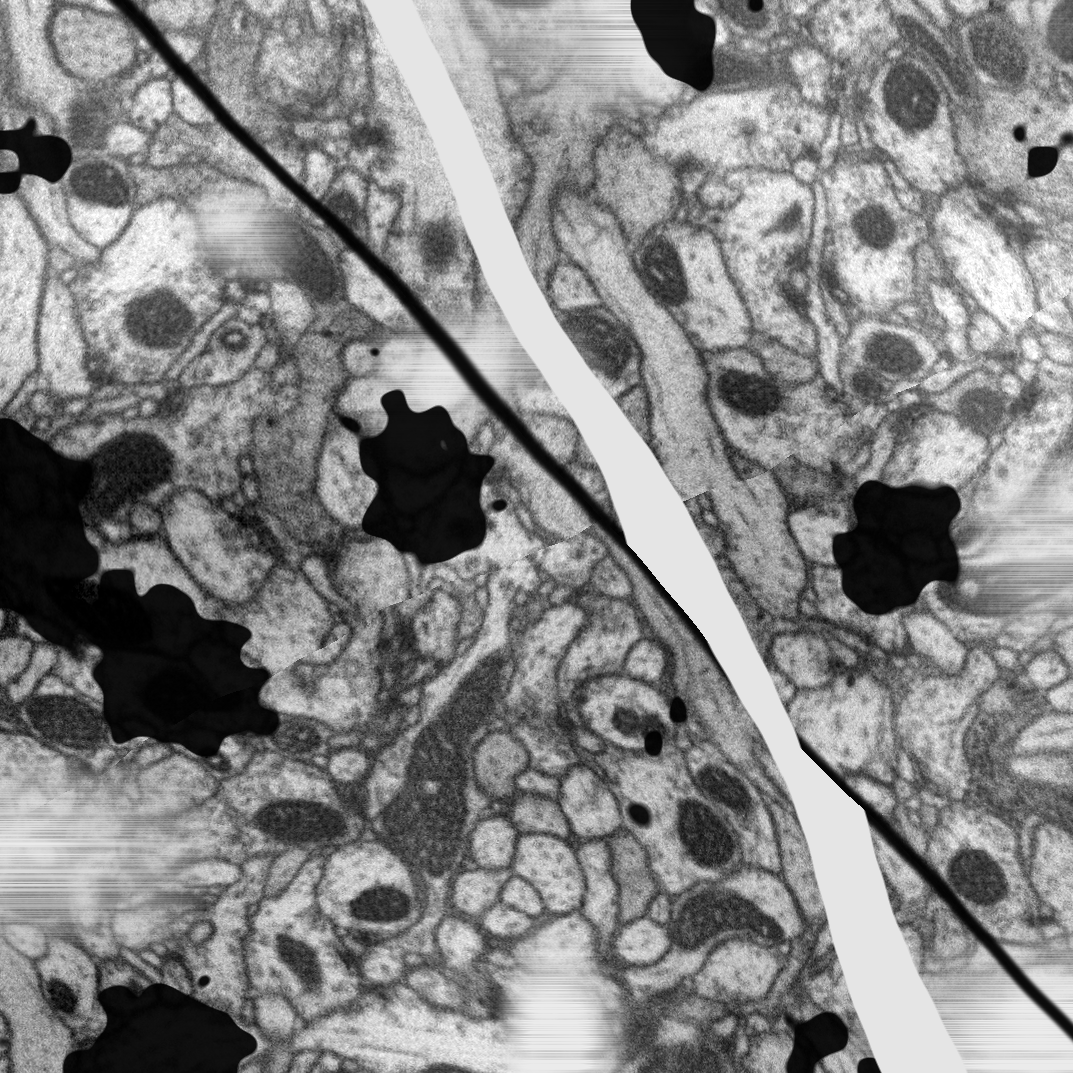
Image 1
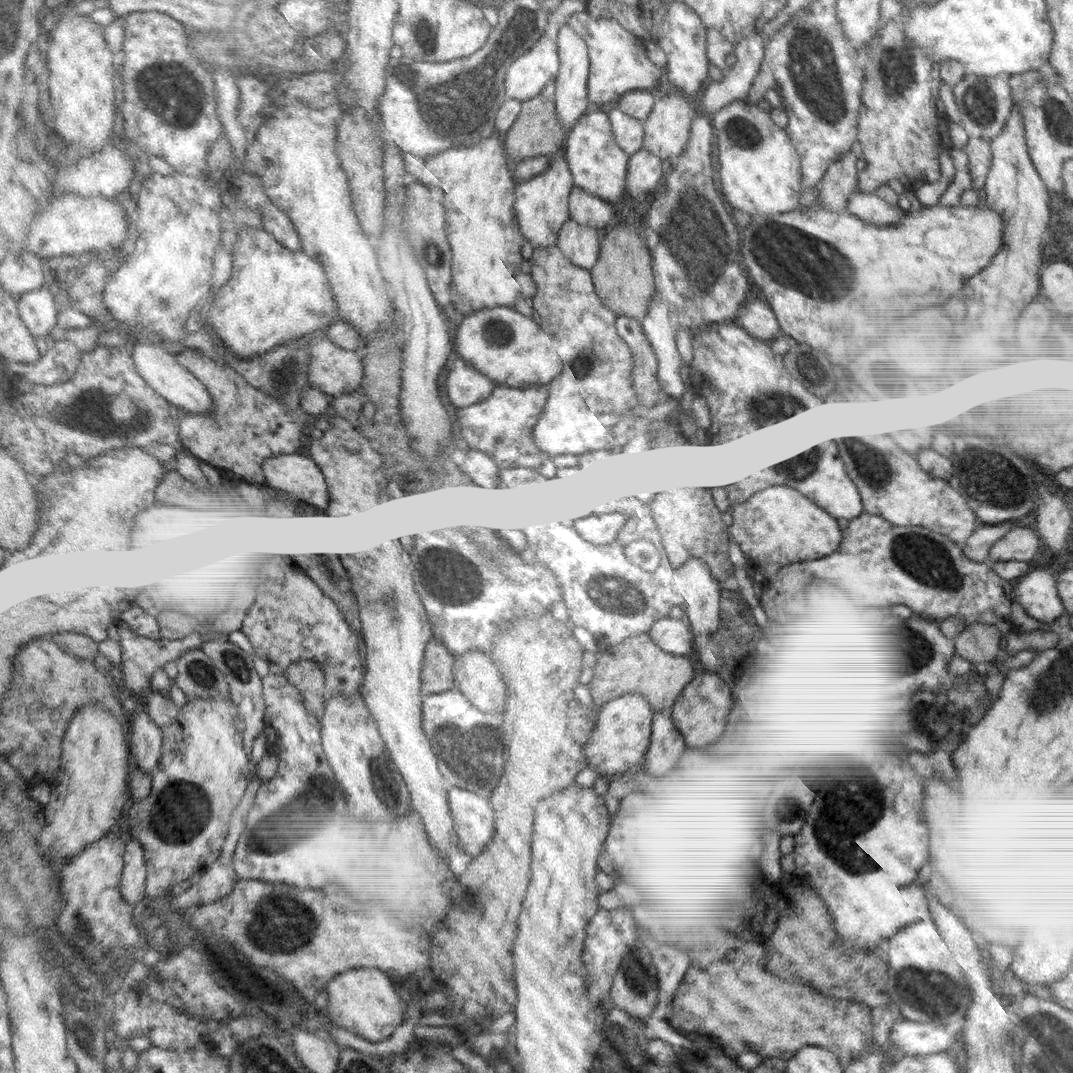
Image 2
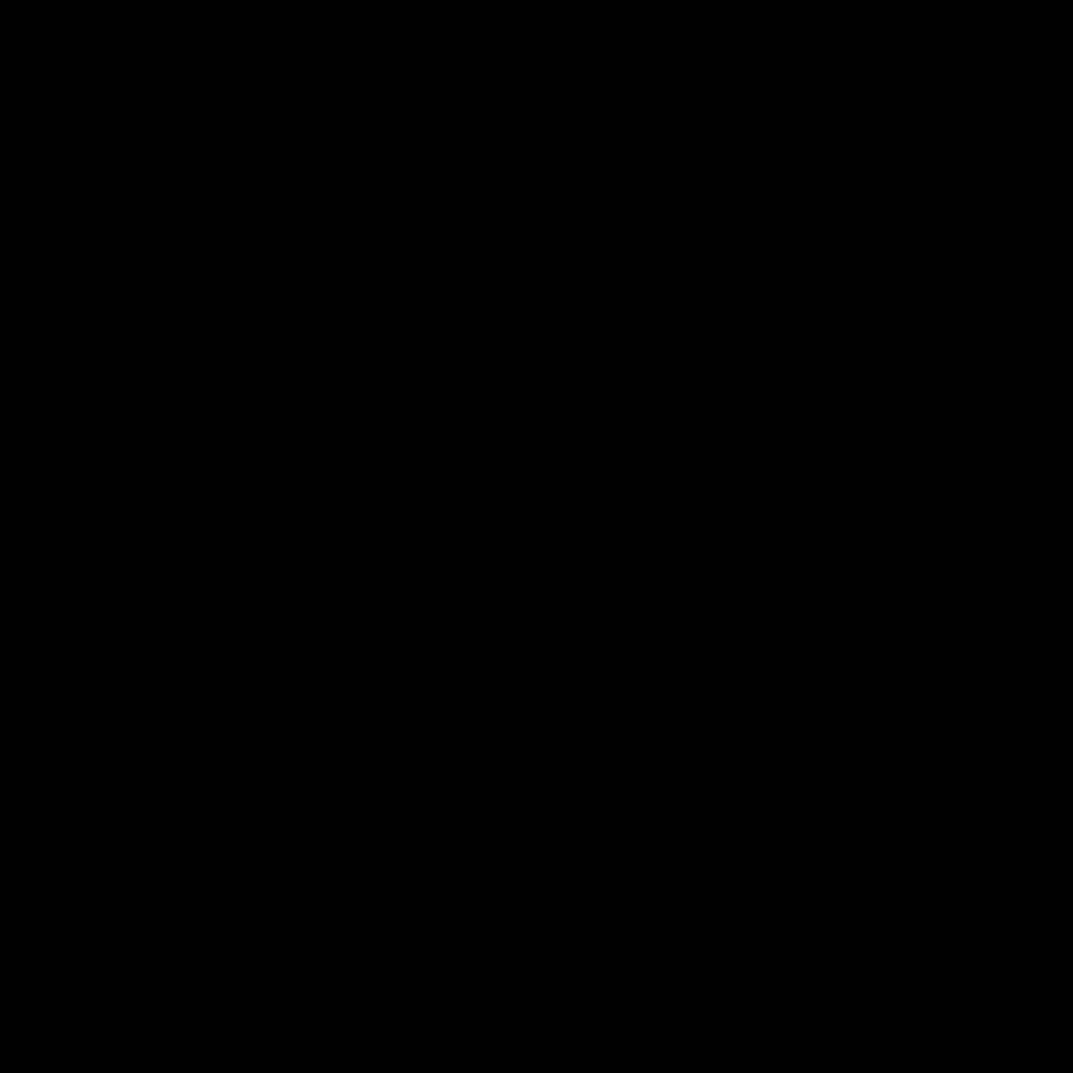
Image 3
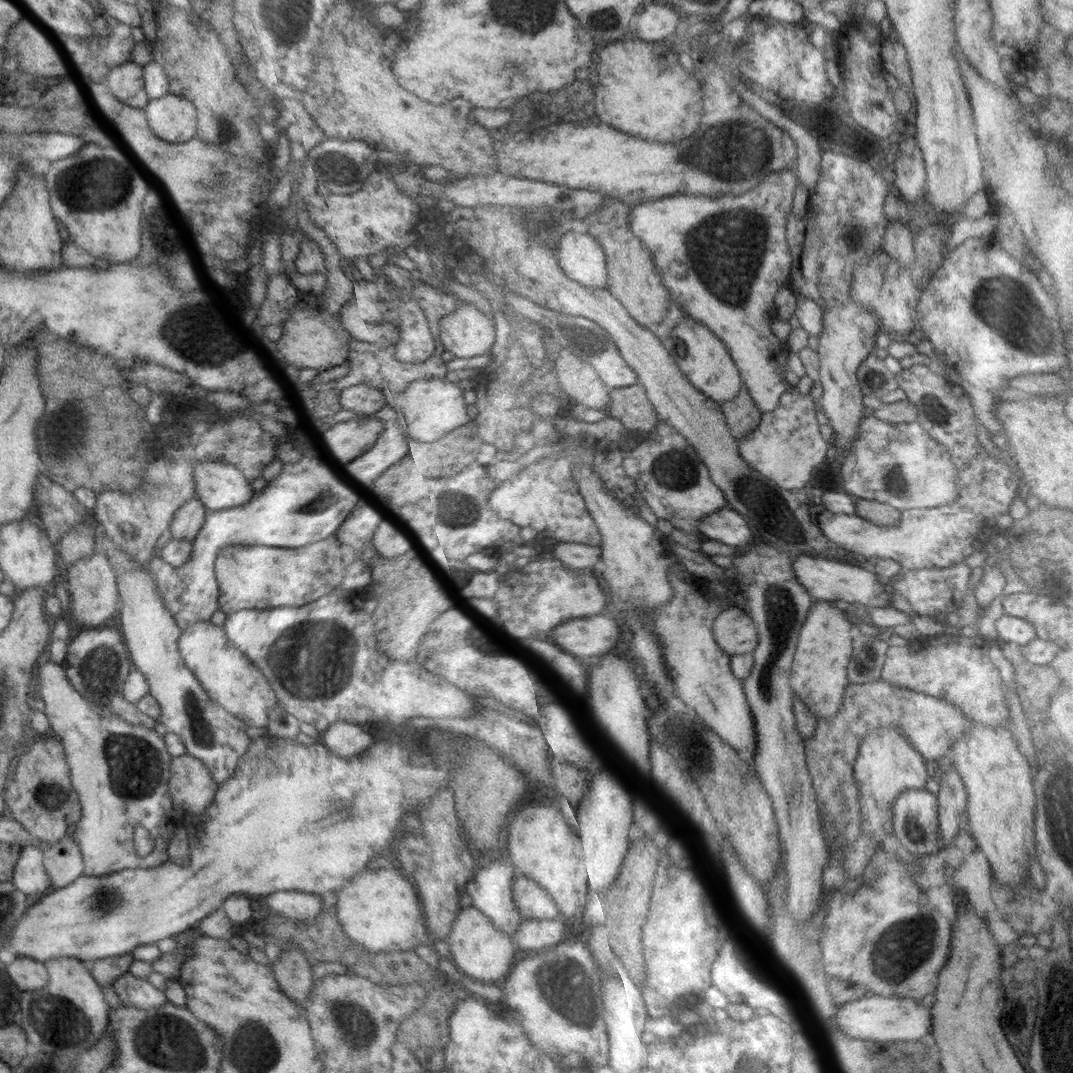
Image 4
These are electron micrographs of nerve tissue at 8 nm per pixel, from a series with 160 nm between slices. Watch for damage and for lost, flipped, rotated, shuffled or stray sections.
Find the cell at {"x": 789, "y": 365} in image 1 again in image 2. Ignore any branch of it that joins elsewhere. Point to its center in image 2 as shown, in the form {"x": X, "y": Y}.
{"x": 308, "y": 676}

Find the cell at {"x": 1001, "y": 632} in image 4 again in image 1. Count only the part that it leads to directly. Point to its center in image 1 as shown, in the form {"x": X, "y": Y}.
{"x": 1047, "y": 671}

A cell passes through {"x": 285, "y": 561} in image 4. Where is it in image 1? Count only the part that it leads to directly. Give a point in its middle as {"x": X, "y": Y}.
{"x": 284, "y": 629}

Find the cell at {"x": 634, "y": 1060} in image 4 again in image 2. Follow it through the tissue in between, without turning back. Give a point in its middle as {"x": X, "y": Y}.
{"x": 571, "y": 85}

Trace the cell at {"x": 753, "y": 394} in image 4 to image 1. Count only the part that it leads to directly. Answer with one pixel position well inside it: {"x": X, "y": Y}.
{"x": 764, "y": 234}

